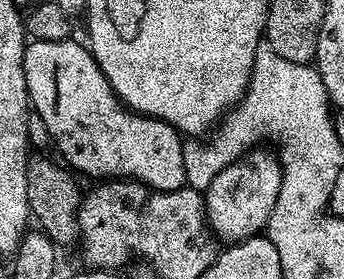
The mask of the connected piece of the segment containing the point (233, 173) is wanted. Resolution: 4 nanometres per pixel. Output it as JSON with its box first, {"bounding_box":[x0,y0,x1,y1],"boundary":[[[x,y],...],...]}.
{"bounding_box":[206,149,282,244],"boundary":[[[266,149],[246,152],[238,162],[228,165],[228,169],[220,169],[220,173],[216,173],[216,177],[206,186],[206,222],[209,230],[219,240],[223,239],[223,244],[241,243],[259,234],[272,217],[272,209],[276,209],[282,165],[277,154],[269,155],[262,150]]]}

